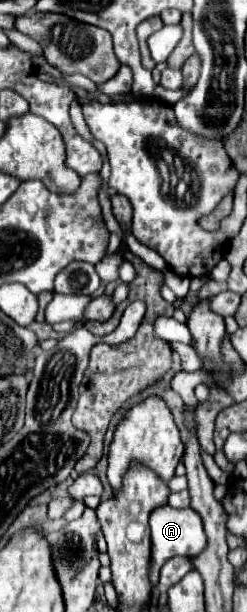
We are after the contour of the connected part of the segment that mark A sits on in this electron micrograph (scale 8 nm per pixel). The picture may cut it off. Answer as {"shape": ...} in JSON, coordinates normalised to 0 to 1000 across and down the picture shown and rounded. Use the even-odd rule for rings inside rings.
{"shape":[[[684,824],[644,827],[644,830],[628,830],[628,837],[611,837],[603,859],[611,859],[611,935],[603,938],[611,938],[611,958],[628,961],[644,951],[644,931],[684,912],[789,908],[830,895],[838,882],[830,882],[830,869],[822,869],[822,853],[781,830],[717,833],[717,830],[692,830]]]}

